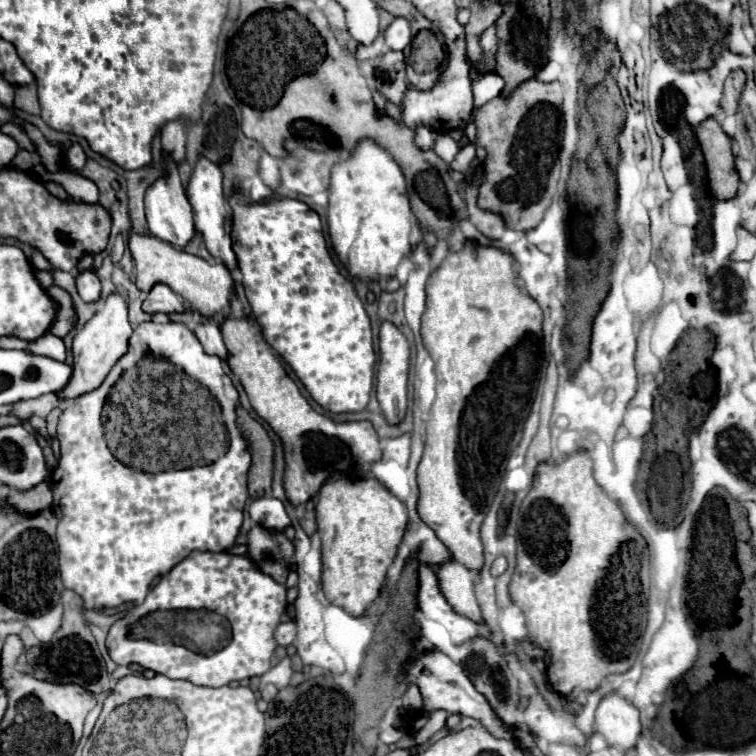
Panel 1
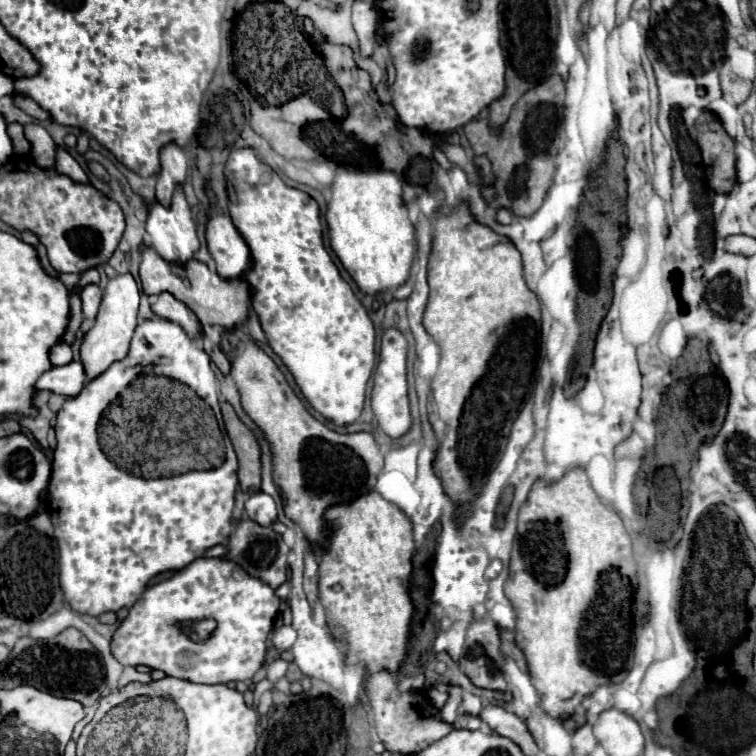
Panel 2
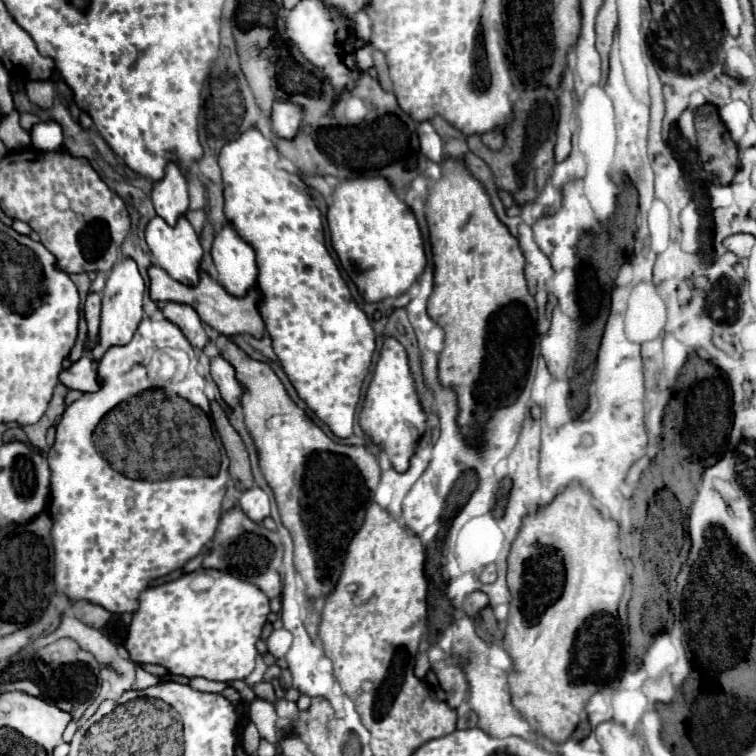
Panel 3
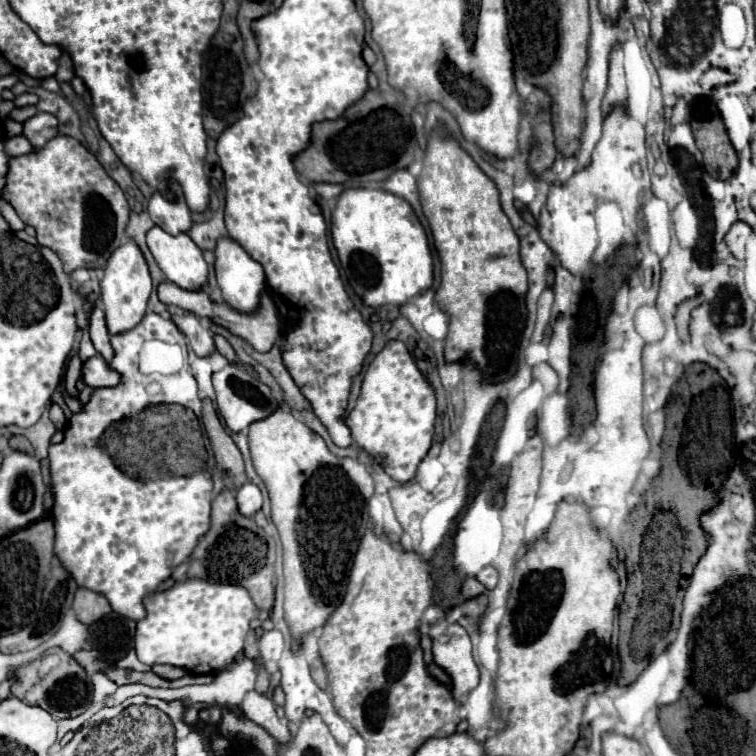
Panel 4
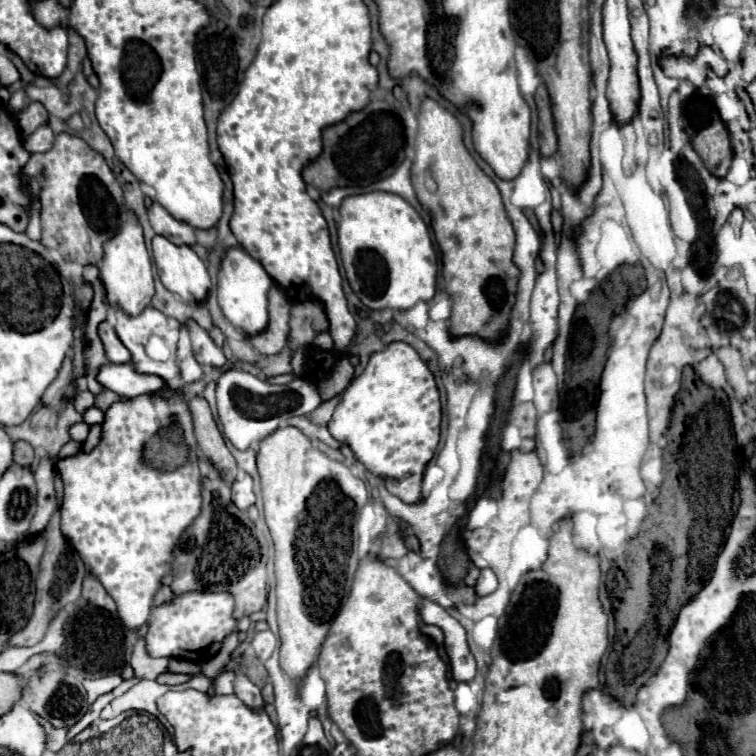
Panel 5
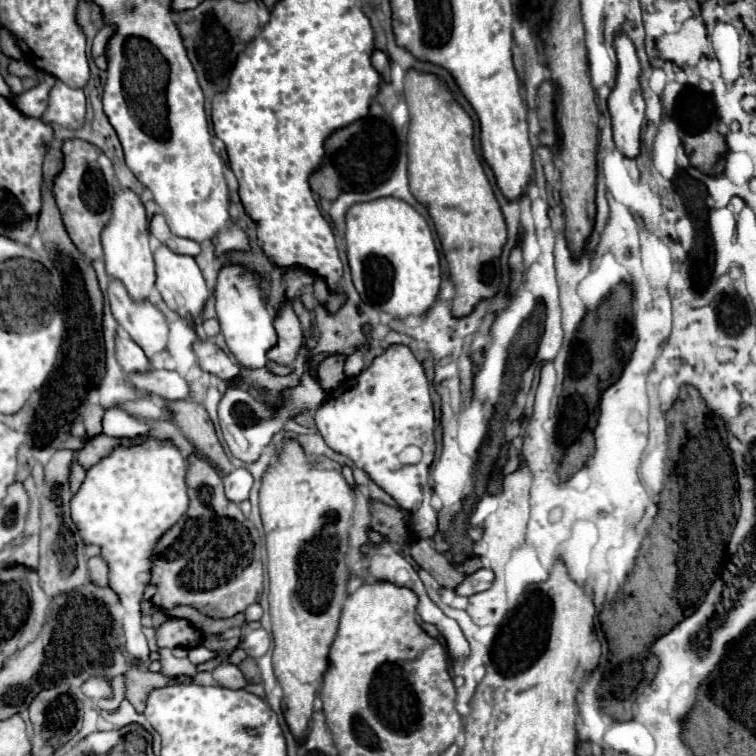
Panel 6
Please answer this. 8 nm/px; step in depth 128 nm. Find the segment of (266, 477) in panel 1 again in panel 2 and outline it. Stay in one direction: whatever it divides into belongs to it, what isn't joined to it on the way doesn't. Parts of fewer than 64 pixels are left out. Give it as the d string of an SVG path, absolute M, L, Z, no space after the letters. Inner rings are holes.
M228 402L220 404L226 432L238 456L238 484L246 494L260 490L260 446L254 434L240 422L234 408Z

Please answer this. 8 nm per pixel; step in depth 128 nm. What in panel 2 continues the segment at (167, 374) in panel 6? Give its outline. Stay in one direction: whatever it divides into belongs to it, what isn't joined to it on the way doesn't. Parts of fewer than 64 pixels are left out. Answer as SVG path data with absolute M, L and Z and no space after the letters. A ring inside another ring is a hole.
M70 362L66 366L54 366L46 374L42 374L36 382L36 388L64 396L78 396L84 382L86 382L86 372L82 374L82 362Z

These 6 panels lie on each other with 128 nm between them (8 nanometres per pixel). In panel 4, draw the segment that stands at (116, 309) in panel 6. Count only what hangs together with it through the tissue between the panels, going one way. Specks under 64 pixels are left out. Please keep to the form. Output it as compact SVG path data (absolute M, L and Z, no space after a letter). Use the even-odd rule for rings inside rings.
M146 312L142 322L134 326L132 330L112 334L110 342L114 346L116 356L112 358L112 368L116 368L124 380L114 388L98 388L90 402L84 406L84 412L74 414L68 422L66 436L62 444L50 446L50 474L52 474L52 494L54 494L54 528L56 528L56 542L54 552L64 560L64 568L76 576L76 582L84 588L90 588L94 592L100 592L108 598L112 604L112 610L128 620L142 620L146 616L144 610L144 596L156 592L158 584L164 582L172 568L182 564L196 546L196 540L208 530L210 520L210 504L212 504L212 473L215 468L214 456L210 454L207 468L202 472L196 472L192 476L174 476L173 478L158 478L156 480L128 478L122 474L114 462L110 462L110 456L102 450L100 438L106 428L116 422L116 418L138 418L146 408L156 404L180 404L184 408L190 408L196 418L200 419L202 400L198 396L198 386L194 376L188 372L188 368L182 368L180 372L172 376L164 374L142 374L138 370L138 354L144 344L144 340L158 338L164 342L180 344L184 346L186 338L178 330L178 326L172 320L162 318L156 312Z

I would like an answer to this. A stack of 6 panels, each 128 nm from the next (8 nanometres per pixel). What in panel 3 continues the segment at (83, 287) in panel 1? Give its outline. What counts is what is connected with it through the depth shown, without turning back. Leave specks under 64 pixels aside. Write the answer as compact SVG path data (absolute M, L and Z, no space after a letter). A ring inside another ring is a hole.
M88 294L84 304L84 316L88 322L90 340L98 342L98 332L100 332L100 296L98 294Z

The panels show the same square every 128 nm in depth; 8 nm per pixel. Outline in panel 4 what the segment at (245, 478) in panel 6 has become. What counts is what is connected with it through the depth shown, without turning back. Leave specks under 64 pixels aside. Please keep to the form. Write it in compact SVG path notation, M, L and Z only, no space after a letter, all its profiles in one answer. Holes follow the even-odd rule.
M246 482L238 488L236 492L236 502L238 502L238 510L244 516L254 516L256 510L262 508L262 492L258 490L256 484Z

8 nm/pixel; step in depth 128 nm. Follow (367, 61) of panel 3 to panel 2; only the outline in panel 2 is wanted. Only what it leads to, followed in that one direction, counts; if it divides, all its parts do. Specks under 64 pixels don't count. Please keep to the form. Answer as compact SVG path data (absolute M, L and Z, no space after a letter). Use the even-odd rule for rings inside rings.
M354 2L352 6L352 26L360 40L360 54L364 58L372 56L378 38L378 14L376 6L368 2Z

